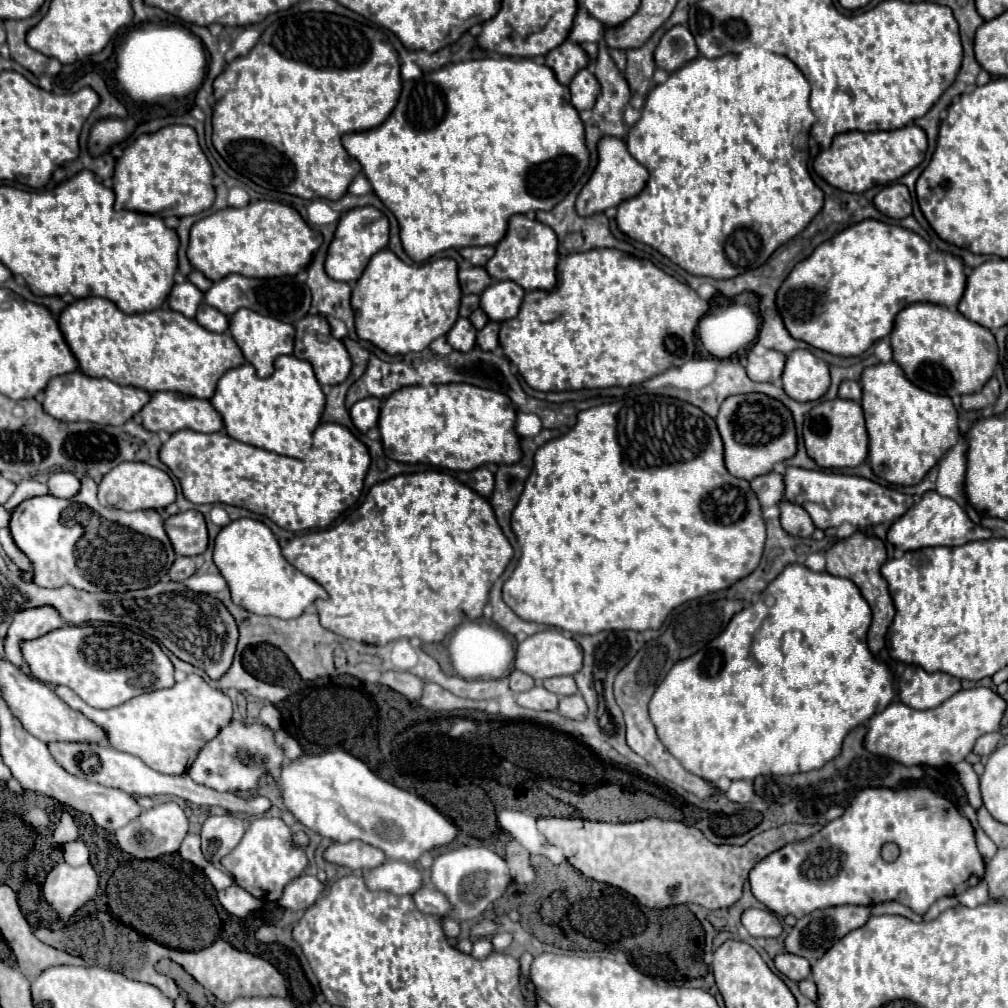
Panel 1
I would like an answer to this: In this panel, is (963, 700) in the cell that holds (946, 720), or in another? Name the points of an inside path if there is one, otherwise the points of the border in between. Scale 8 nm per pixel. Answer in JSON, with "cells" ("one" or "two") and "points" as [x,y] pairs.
{"cells":"one","points":[[948,705]]}

